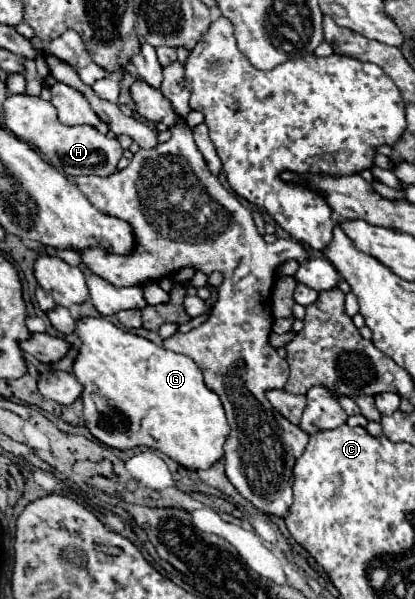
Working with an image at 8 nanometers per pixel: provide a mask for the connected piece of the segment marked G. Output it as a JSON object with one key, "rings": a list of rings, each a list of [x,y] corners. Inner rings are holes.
{"rings":[[[80,317],[76,319],[76,333],[80,337],[78,357],[74,359],[74,377],[82,383],[84,419],[90,433],[104,445],[116,449],[134,449],[140,445],[158,449],[186,469],[208,469],[224,457],[224,437],[228,437],[228,421],[224,407],[216,393],[212,393],[204,381],[198,365],[186,357],[116,327],[104,317]]]}

